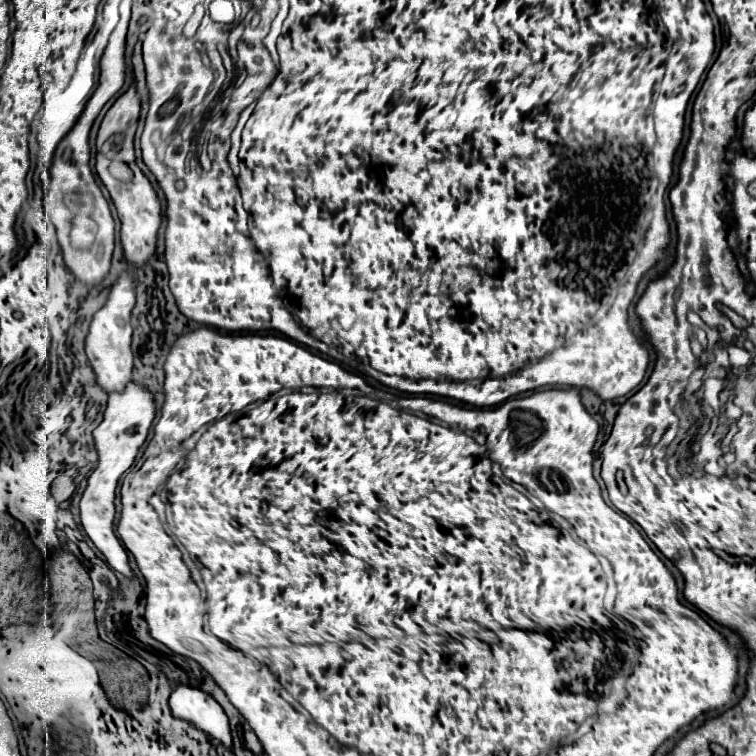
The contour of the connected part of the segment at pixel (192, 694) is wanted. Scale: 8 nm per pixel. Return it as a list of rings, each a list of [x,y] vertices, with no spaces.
[[[176,684],[168,704],[176,718],[188,720],[208,736],[220,740],[224,746],[232,746],[228,718],[222,706],[210,694],[188,684]]]

